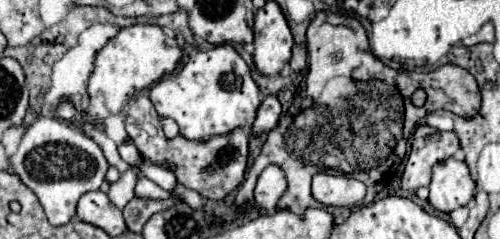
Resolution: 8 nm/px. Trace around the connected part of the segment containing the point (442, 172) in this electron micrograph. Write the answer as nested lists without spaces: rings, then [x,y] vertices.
[[[447,158],[433,166],[433,178],[429,186],[429,204],[439,212],[451,212],[459,206],[467,206],[475,194],[475,182],[469,176],[469,168],[463,160]]]

